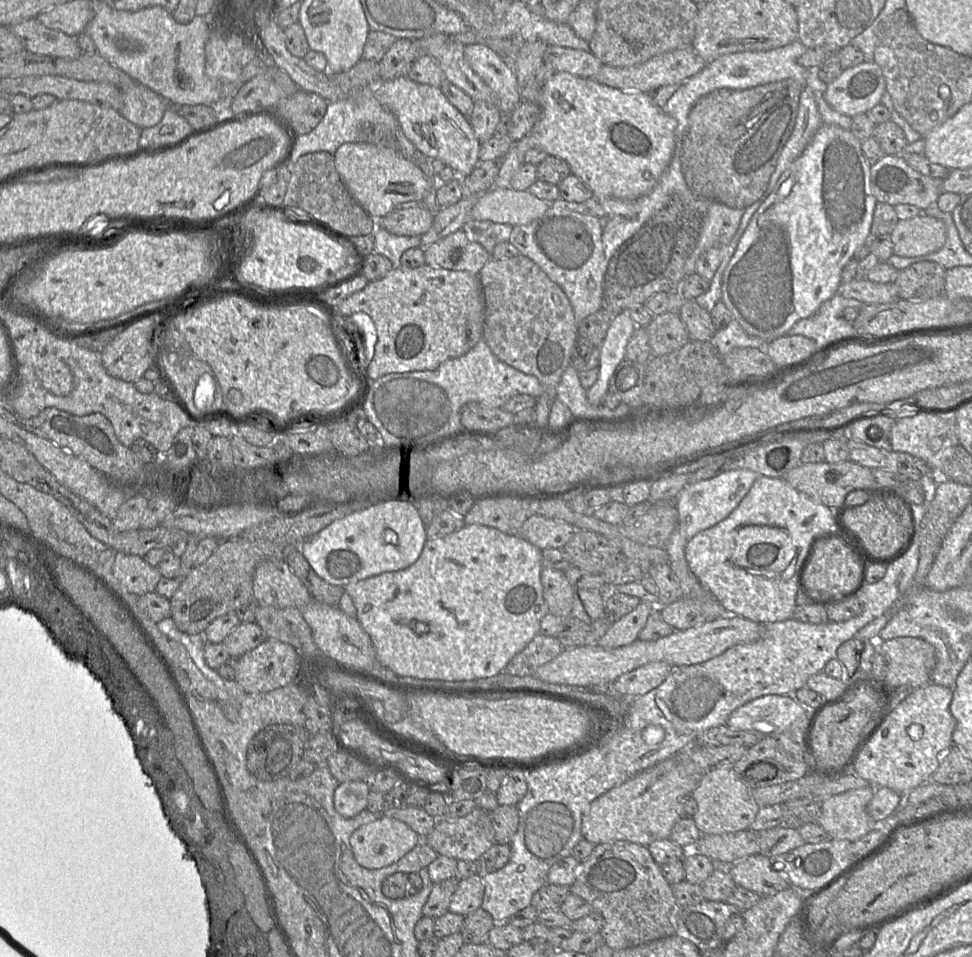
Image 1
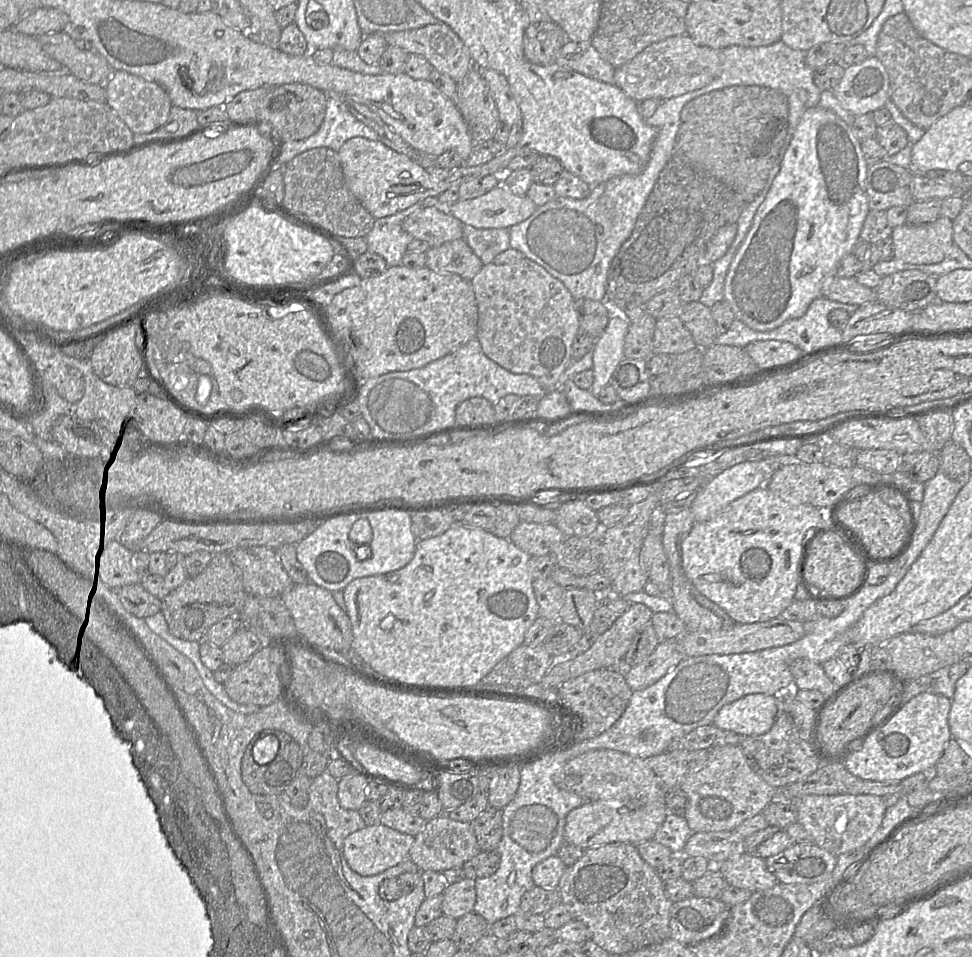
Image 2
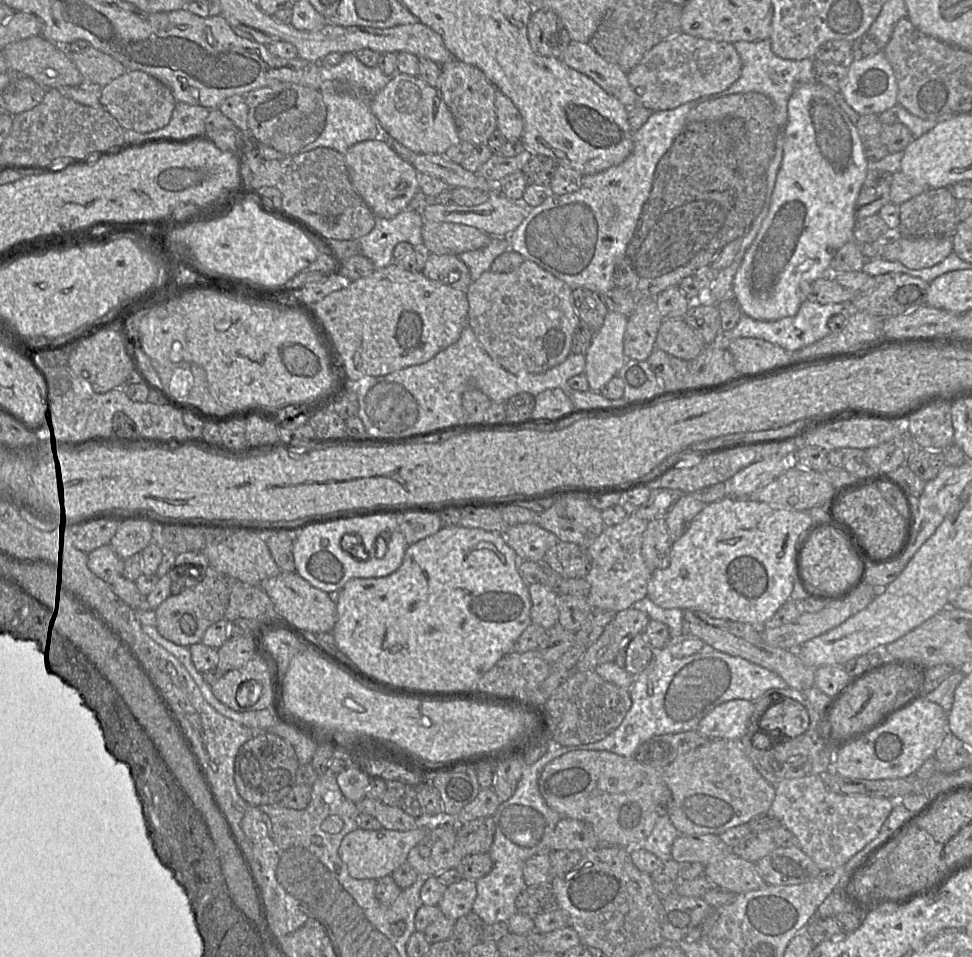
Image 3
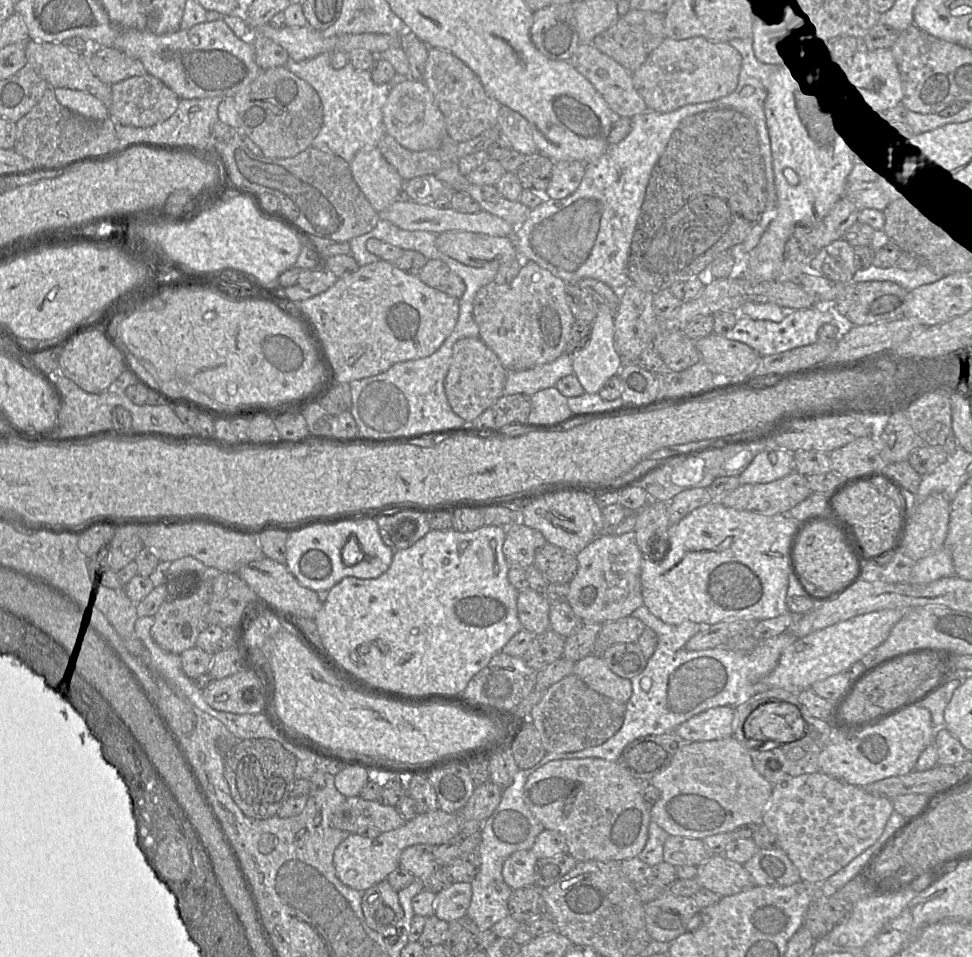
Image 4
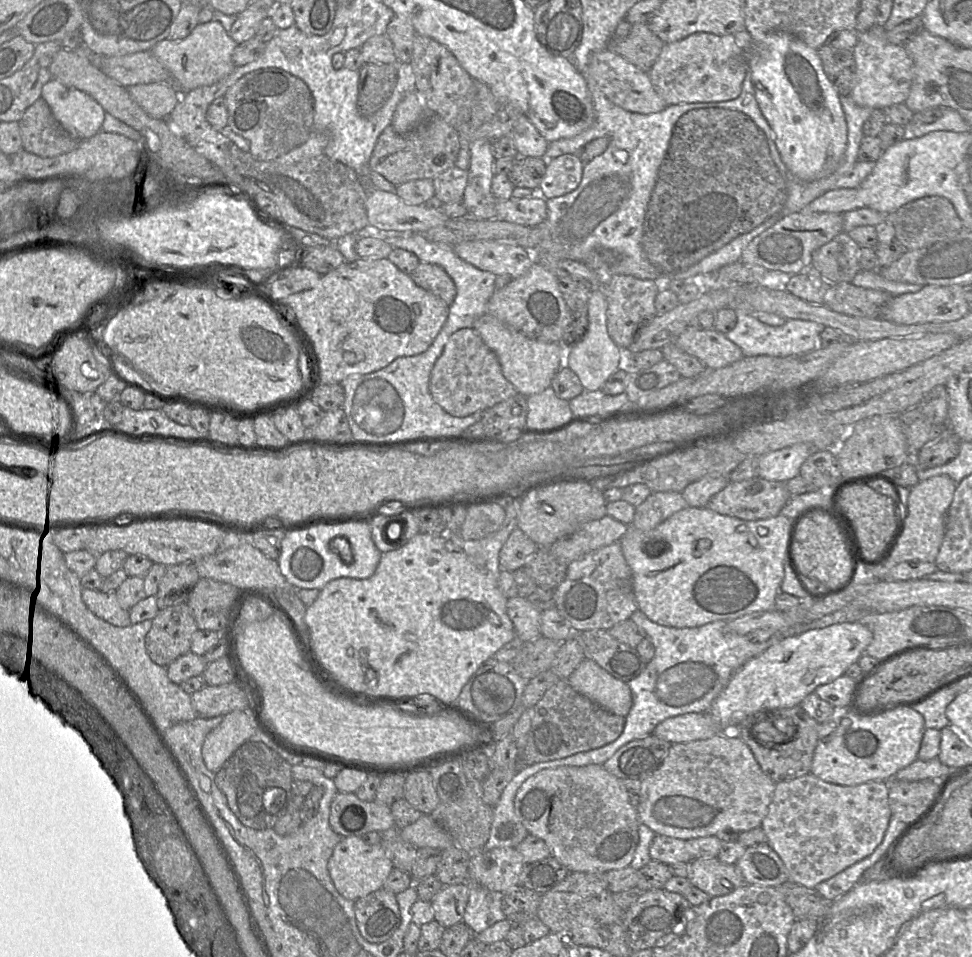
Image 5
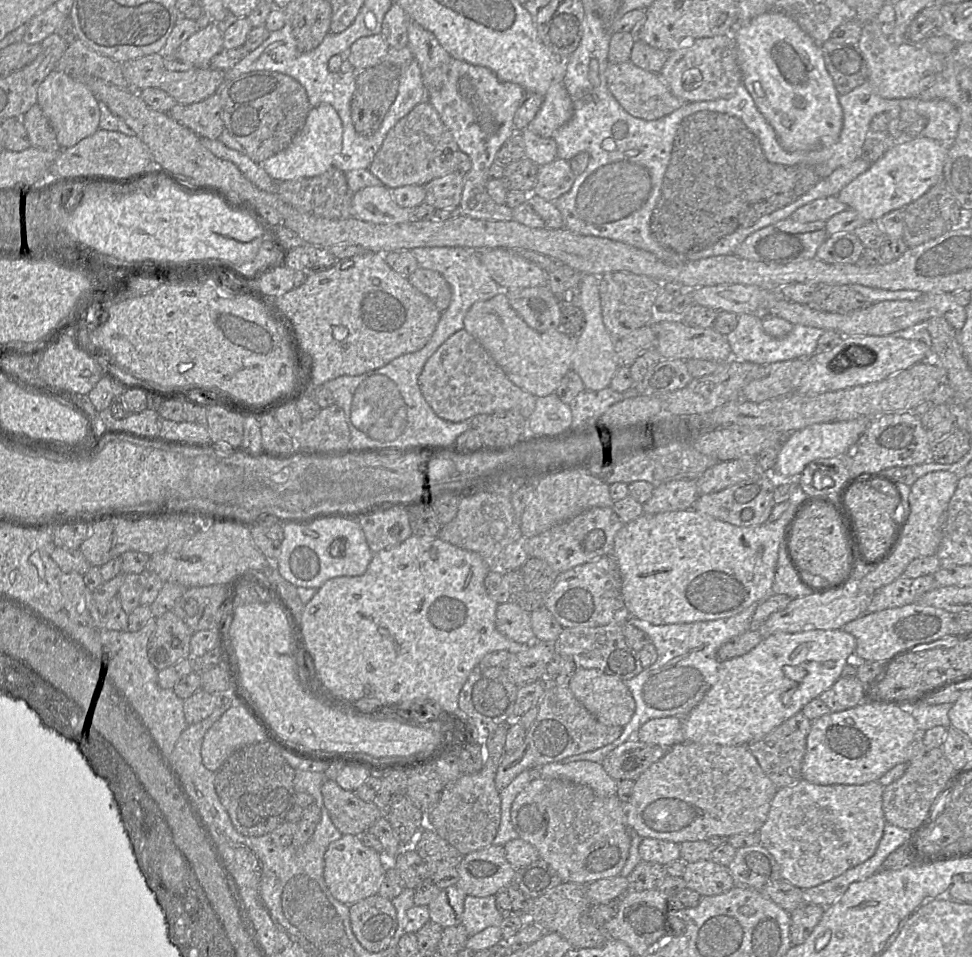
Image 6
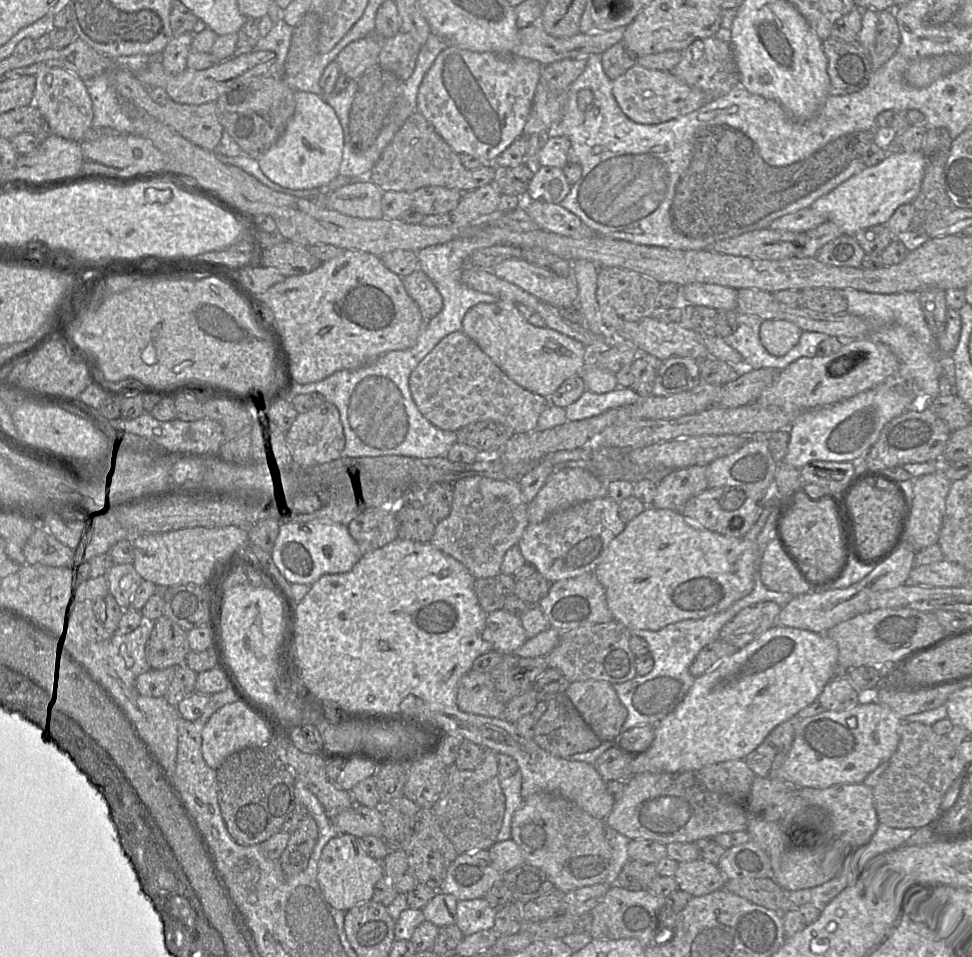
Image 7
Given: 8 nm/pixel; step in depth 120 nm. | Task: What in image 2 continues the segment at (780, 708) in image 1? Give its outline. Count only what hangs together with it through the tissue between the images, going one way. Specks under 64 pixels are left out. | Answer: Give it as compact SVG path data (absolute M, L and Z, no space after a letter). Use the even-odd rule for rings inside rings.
M749 694L724 705L712 725L744 737L768 732L775 723L778 695Z

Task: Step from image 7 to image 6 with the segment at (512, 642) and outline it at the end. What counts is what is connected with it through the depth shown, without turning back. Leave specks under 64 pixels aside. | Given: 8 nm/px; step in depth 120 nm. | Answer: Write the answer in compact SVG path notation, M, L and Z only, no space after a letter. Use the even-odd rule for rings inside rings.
M514 601L498 604L495 627L507 638L518 643L530 643L534 638L530 613Z

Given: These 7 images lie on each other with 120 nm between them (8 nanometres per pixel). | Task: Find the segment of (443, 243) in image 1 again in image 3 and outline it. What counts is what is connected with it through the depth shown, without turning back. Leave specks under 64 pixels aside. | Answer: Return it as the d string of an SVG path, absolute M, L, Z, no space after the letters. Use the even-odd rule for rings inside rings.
M427 253L422 274L430 280L466 293L471 281L467 265L457 255Z

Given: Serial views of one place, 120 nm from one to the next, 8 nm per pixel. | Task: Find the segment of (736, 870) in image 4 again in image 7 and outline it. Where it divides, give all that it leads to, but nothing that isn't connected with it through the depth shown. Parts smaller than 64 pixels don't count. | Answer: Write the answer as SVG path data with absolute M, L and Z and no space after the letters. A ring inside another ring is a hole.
M702 858L679 863L674 878L678 889L692 896L702 896L721 889L727 881L717 865Z

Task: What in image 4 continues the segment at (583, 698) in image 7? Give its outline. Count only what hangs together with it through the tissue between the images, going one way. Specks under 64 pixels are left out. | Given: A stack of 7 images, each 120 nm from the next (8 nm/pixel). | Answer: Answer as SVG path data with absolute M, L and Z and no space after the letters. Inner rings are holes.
M590 653L575 662L573 674L594 691L612 700L627 703L631 697L631 680L612 672L601 656Z

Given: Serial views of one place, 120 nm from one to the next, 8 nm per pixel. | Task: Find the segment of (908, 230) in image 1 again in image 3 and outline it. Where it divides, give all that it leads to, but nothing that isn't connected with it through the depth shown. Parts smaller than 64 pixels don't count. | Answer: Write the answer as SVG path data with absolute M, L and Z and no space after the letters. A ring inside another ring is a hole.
M952 235L942 237L899 237L898 261L910 269L924 269L943 261L952 251Z

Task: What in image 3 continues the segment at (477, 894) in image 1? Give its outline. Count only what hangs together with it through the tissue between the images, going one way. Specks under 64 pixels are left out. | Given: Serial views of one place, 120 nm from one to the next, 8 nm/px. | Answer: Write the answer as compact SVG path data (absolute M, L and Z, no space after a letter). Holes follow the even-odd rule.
M460 879L445 888L438 903L443 916L457 920L471 912L476 897L476 880Z

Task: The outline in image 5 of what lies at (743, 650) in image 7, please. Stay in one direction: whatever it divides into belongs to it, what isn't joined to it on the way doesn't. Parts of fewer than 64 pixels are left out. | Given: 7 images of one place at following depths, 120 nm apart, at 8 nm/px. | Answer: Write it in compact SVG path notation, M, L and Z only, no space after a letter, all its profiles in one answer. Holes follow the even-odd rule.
M859 621L832 624L784 637L737 670L709 712L720 721L723 731L733 731L749 715L799 705L818 686L844 675L846 669L865 653L872 639L871 630Z

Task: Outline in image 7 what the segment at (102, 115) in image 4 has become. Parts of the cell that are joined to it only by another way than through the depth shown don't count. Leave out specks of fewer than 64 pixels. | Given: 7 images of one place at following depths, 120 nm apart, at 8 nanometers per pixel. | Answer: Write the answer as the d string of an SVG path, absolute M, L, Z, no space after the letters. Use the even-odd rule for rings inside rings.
M48 67L36 73L34 105L39 109L49 127L49 132L59 137L81 142L85 132L92 127L93 106L85 82L73 73L58 67Z

